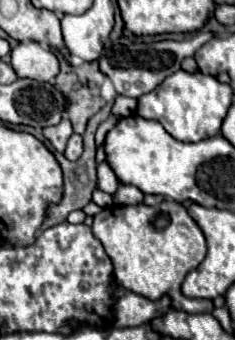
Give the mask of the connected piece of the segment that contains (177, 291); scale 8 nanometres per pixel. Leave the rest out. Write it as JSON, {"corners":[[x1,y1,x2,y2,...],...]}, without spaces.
{"corners":[[163,200,157,206,111,206,95,216,91,228,113,262,115,278,127,290,151,300,169,294,173,298,173,308,189,314,213,312,211,300,187,298,181,294,185,276,195,270,207,256,205,236,197,222,187,214,183,204,175,200]]}

